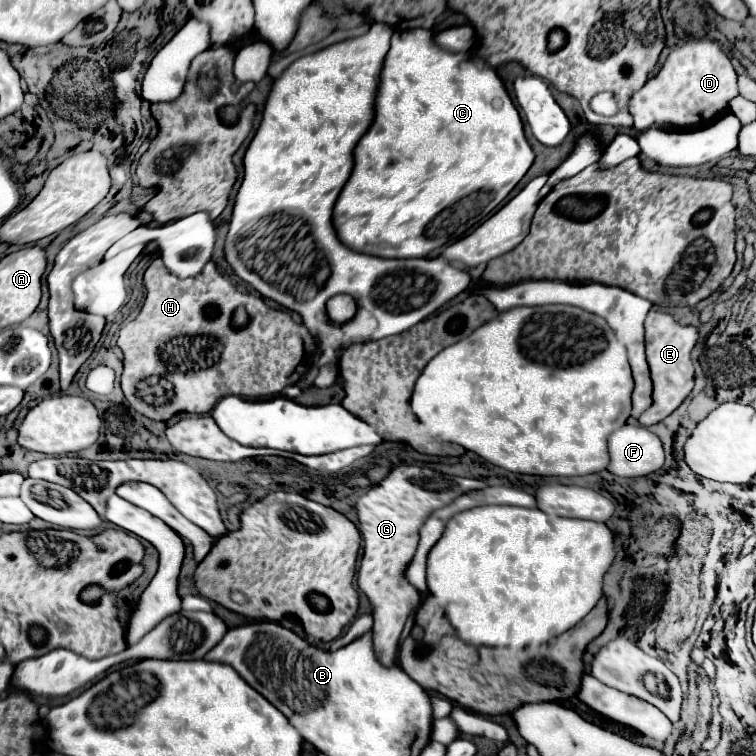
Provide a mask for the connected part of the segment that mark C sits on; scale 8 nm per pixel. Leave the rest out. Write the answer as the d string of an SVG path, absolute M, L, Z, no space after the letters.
M412 28L412 30L396 30L392 36L390 50L384 58L384 66L380 72L380 84L376 92L376 106L374 106L374 122L368 132L360 138L354 148L354 168L352 174L342 188L336 206L334 206L334 228L338 232L338 240L348 246L350 250L378 256L378 258L424 258L432 250L442 248L448 242L456 242L468 234L472 234L482 222L486 222L500 202L516 188L516 184L526 176L530 166L534 164L534 152L524 136L522 118L508 96L502 80L494 72L494 68L476 56L466 56L466 52L450 52L436 44L434 32L426 28Z

